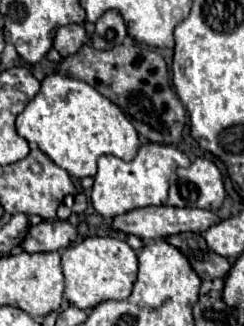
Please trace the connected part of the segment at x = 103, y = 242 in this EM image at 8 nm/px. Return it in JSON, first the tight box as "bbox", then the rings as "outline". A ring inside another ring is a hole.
{"bbox":[62,236,136,310],"outline":[[[92,236],[80,244],[72,244],[62,252],[62,274],[64,274],[64,296],[72,306],[80,310],[92,310],[104,300],[126,300],[132,294],[136,280],[136,252],[118,238]]]}

